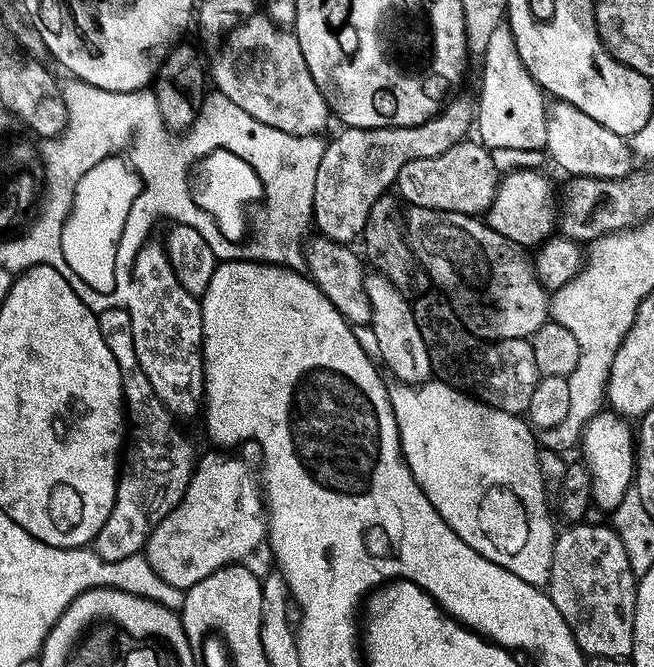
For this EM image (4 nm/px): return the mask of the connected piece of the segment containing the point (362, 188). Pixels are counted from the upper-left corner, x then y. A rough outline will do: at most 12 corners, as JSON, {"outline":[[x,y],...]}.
{"outline":[[453,95],[414,128],[349,128],[328,144],[312,203],[323,239],[355,245],[402,166],[473,135]]}

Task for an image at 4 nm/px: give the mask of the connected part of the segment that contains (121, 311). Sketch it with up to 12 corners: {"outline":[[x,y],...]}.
{"outline":[[127,307],[99,313],[122,370],[131,443],[94,541],[141,555],[180,507],[198,455],[138,362]]}

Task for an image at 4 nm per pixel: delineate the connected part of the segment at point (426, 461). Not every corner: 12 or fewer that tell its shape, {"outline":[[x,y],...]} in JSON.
{"outline":[[397,383],[446,526],[547,589],[558,528],[529,421]]}

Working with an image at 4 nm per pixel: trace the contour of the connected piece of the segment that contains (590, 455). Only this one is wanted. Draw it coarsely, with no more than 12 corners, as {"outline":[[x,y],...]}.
{"outline":[[601,411],[582,437],[595,507],[608,514],[633,491],[637,437]]}

